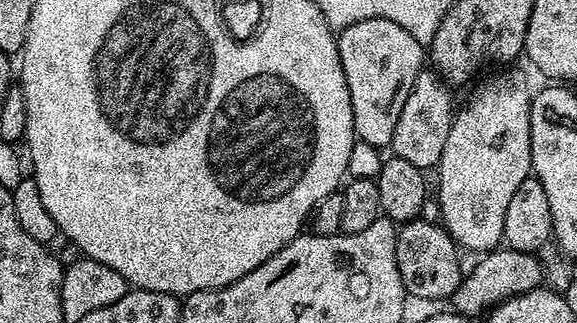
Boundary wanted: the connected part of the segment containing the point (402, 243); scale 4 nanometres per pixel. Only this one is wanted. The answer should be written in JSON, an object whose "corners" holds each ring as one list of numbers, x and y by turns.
{"corners":[[426,217,411,219,398,227,396,237,396,269,400,269,400,281,407,296,414,299,449,300,462,280,464,267,458,264,460,248,441,222,429,223]]}

